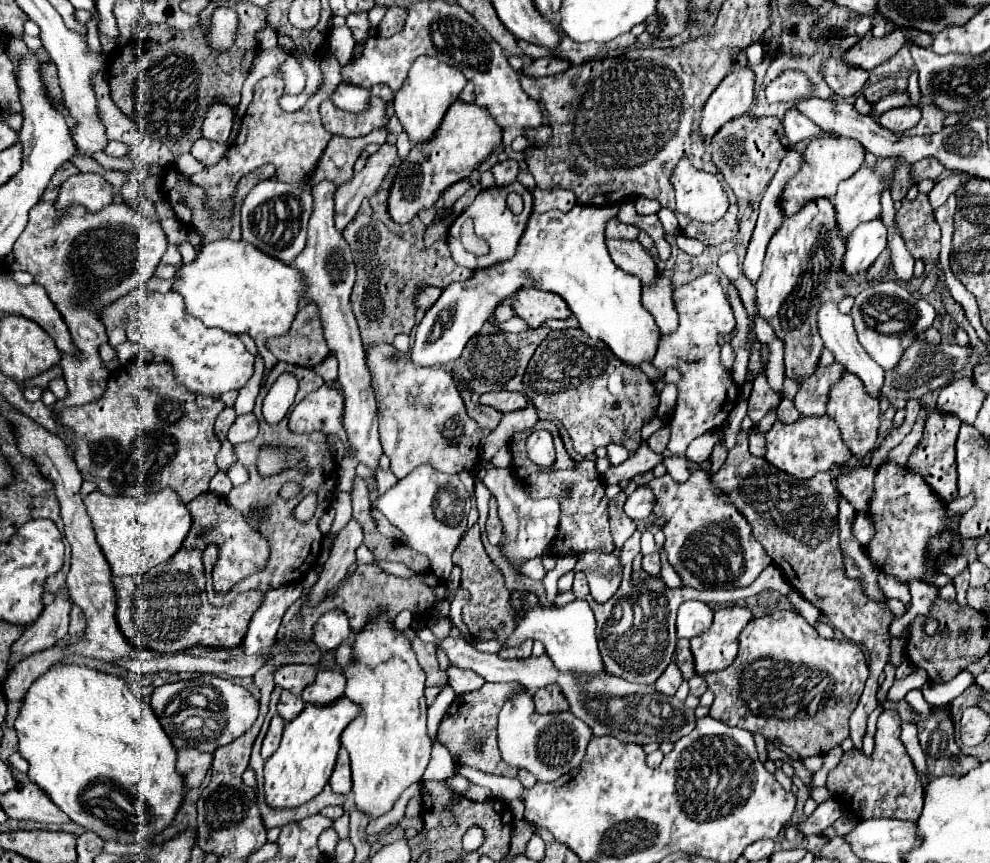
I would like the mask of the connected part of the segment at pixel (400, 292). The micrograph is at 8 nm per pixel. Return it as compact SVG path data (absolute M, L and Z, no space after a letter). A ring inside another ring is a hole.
M356 214L356 218L344 228L342 236L350 242L356 260L356 282L350 302L366 346L376 342L392 342L396 334L408 334L412 330L416 324L414 292L418 286L452 284L470 278L468 268L454 264L446 240L438 240L430 248L418 250L410 242L392 234L382 222L364 214Z

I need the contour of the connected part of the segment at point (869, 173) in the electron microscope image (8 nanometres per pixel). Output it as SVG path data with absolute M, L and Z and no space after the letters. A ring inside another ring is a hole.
M878 160L878 168L876 170L870 170L866 166L862 166L850 180L844 180L840 186L838 186L838 192L832 200L834 204L834 210L836 210L836 226L838 226L838 232L840 232L840 238L848 238L858 224L862 222L870 222L874 218L878 218L880 214L880 192L882 192L882 186L888 184L892 180L892 172L898 164L888 162L888 160Z

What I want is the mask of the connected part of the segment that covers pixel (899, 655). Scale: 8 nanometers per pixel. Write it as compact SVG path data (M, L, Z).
M892 638L892 646L890 646L890 650L892 650L892 656L890 656L890 662L892 664L896 664L896 666L900 666L900 662L906 658L904 656L904 640L900 640L900 638Z

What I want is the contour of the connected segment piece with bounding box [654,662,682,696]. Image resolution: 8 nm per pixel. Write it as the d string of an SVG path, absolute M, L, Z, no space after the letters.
M672 662L670 668L666 668L666 672L658 678L658 682L654 686L658 688L658 692L662 692L666 696L674 696L674 692L678 690L680 684L682 684L682 674L678 672L678 666Z

